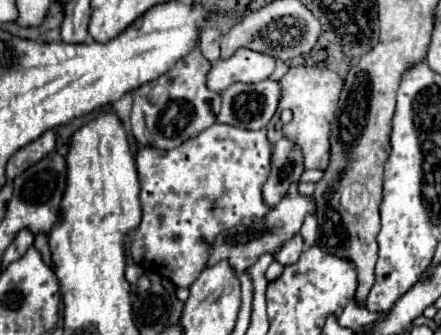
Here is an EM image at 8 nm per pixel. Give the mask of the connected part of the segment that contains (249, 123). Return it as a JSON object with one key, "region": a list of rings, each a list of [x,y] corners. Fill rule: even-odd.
{"region":[[[274,79],[260,83],[234,83],[222,93],[218,121],[242,129],[262,129],[270,123],[282,99],[282,85]]]}

